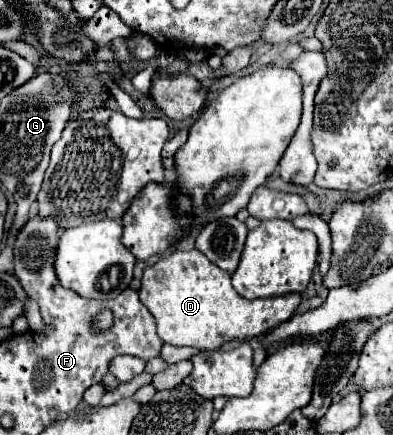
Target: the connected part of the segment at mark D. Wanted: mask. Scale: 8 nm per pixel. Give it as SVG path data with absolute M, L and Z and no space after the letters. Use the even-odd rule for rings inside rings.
M192 248L190 252L186 250L176 250L168 256L162 256L156 264L148 266L142 276L142 286L138 290L140 302L150 310L150 314L156 320L158 336L162 342L168 342L172 346L194 346L200 350L218 350L226 340L248 340L256 338L274 326L286 322L298 308L302 296L300 294L284 294L276 298L262 298L262 300L246 300L238 296L238 292L232 288L230 274L220 270L214 262L210 262L202 252Z

